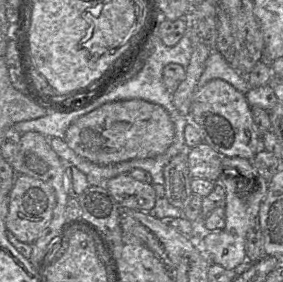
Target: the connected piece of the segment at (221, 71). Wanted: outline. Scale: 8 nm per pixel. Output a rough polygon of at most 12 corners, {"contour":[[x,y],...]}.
{"contour":[[216,48],[206,60],[196,88],[215,78],[244,95],[246,76],[234,70]]}

